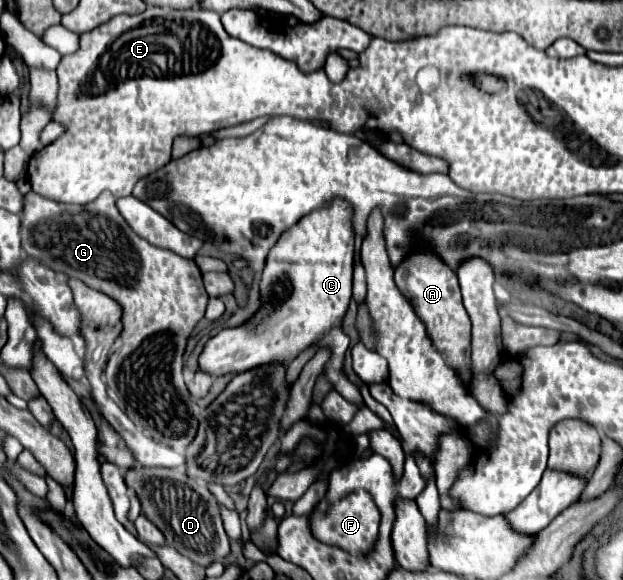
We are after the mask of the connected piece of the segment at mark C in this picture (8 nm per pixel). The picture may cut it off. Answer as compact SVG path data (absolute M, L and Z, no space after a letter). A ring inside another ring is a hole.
M332 201L328 209L316 209L316 213L308 213L308 217L300 219L292 229L286 229L276 245L268 253L268 261L260 281L260 311L240 327L222 329L218 335L206 341L202 353L198 355L198 369L208 373L210 377L220 377L226 373L240 373L264 363L282 361L290 363L300 351L308 345L318 343L318 347L328 345L332 349L332 359L326 365L326 375L332 381L334 389L342 393L354 405L362 405L360 389L350 383L342 375L342 359L348 349L348 335L342 331L342 317L348 309L352 297L352 265L354 265L354 233L352 233L352 209L348 209L348 201Z

